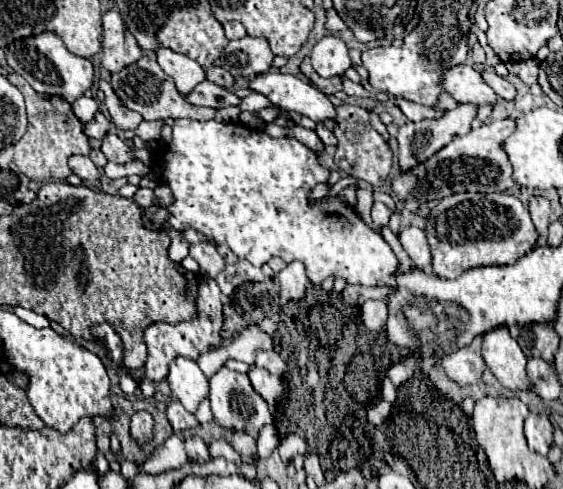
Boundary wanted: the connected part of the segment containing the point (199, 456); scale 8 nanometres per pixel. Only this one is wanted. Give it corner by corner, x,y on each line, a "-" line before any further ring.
189,436
189,438
185,440
185,450
187,450
187,456
193,458
195,462
199,462
199,464
211,460
209,450
207,450
207,444
205,444
203,438
199,438
199,436

